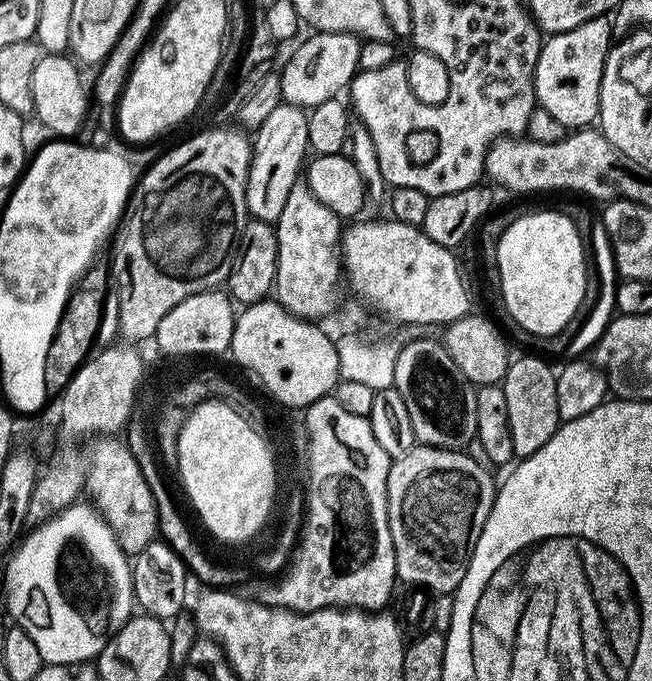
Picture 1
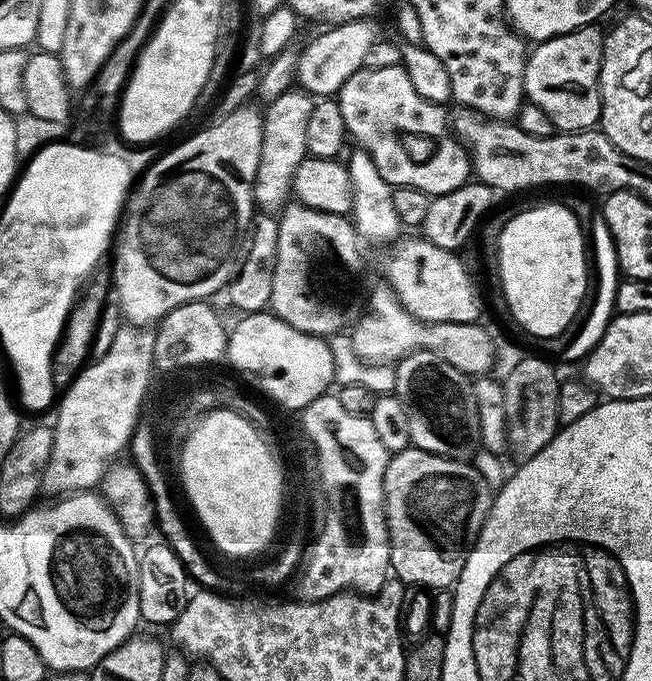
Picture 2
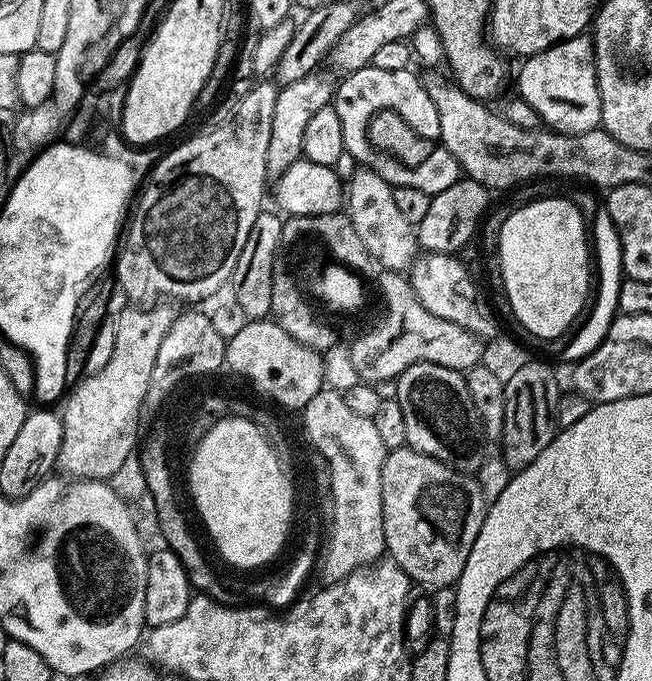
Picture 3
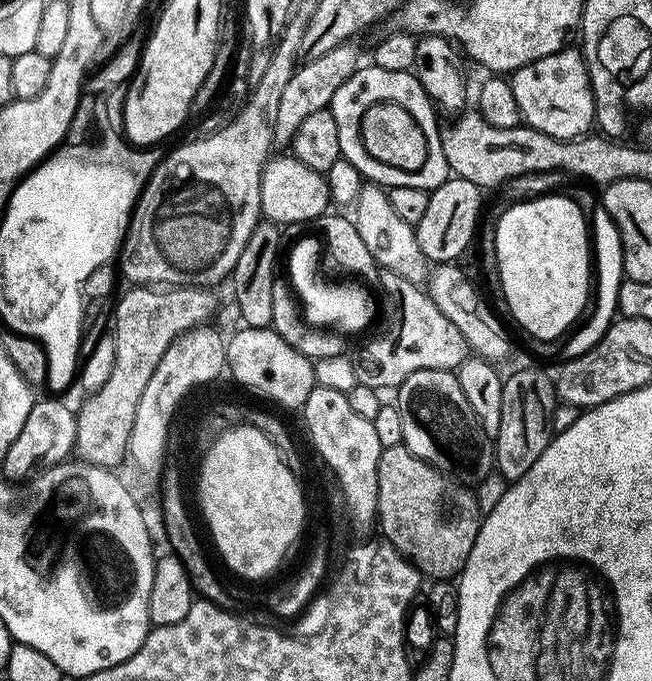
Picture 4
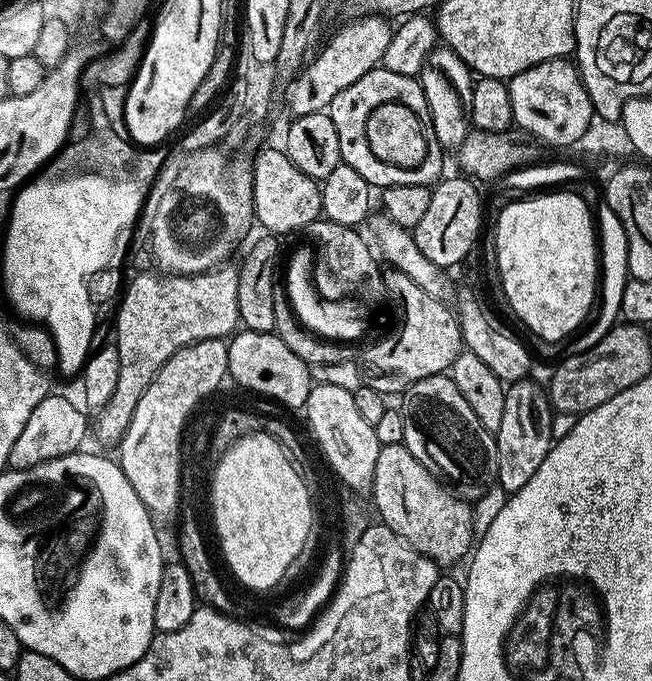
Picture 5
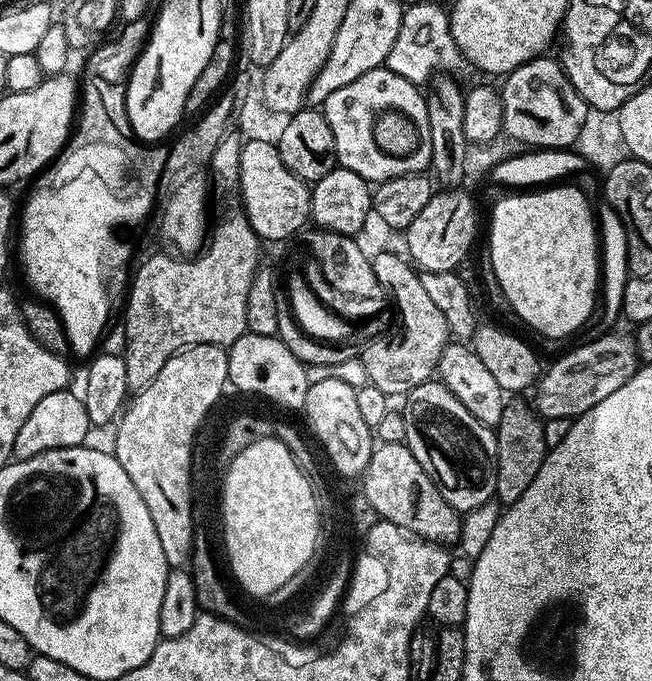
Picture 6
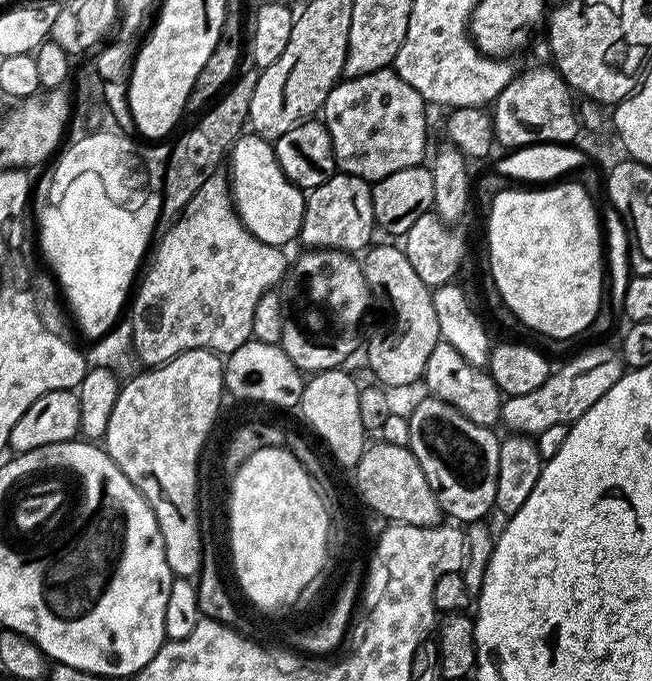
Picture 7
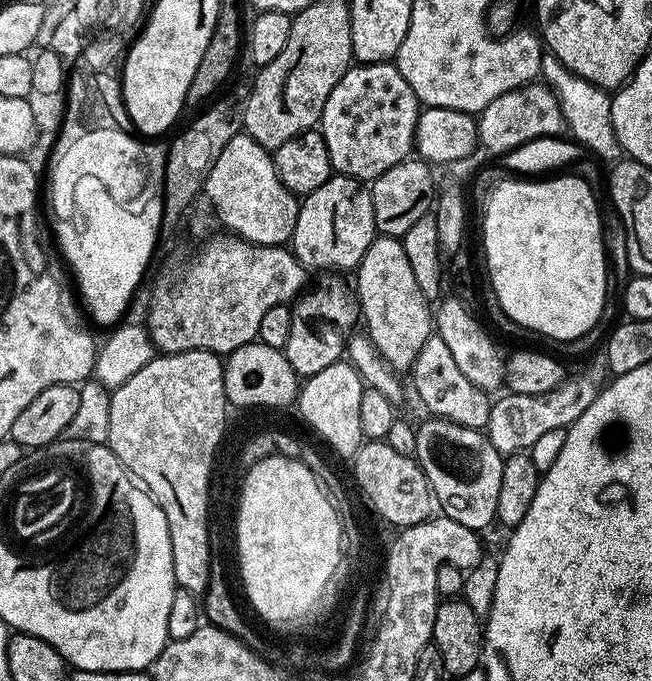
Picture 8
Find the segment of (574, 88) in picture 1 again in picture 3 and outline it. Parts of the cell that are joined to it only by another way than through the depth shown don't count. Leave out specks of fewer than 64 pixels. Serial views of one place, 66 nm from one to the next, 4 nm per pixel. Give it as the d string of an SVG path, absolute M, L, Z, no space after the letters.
M588 34L571 36L527 57L520 68L519 99L525 100L549 129L566 136L580 136L601 127L600 91L596 81L596 54Z

